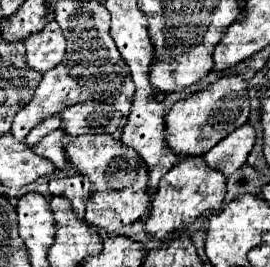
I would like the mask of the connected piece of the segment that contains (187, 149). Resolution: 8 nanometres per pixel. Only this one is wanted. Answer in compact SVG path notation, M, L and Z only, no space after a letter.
M240 76L220 78L208 88L196 92L194 96L180 100L166 114L166 144L178 156L204 156L222 138L226 138L236 128L244 126L250 116L248 86Z

